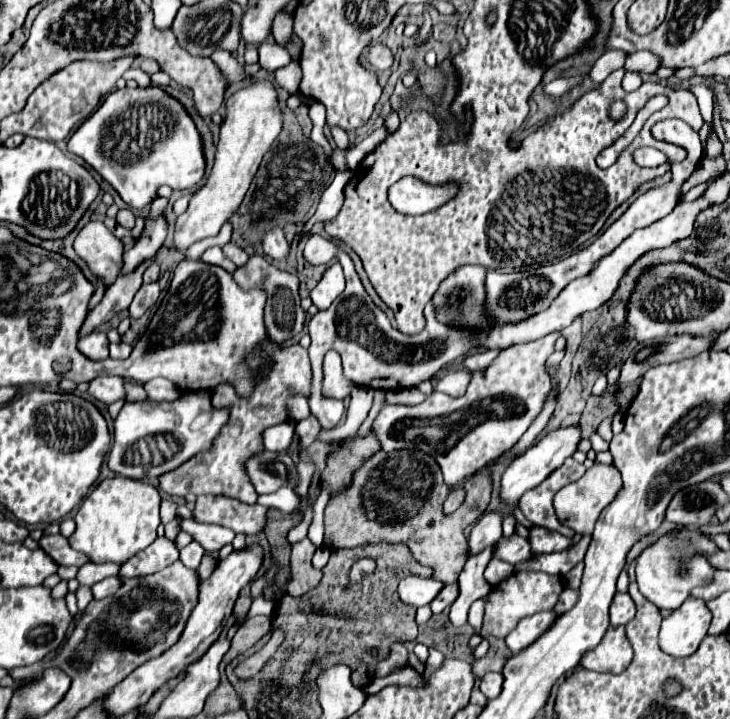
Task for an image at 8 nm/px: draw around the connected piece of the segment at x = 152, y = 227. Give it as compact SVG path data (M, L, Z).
M157 197L153 203L151 203L151 209L149 213L145 215L145 225L143 225L143 231L139 235L139 239L135 241L133 249L127 251L123 255L123 269L121 269L121 275L125 273L131 273L141 261L149 259L151 255L155 255L155 251L163 245L165 237L167 237L167 217L165 217L165 209L169 200L165 197Z

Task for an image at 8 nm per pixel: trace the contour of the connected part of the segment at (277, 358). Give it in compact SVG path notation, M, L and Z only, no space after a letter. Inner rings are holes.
M269 335L263 349L271 353L271 361L275 361L275 369L259 381L259 389L251 397L239 397L231 385L217 385L211 395L211 407L213 409L229 409L229 421L219 431L219 437L215 439L215 445L207 449L207 453L197 453L187 462L161 475L159 489L172 495L184 497L189 493L195 495L227 495L233 499L239 499L243 503L253 505L257 501L257 493L253 485L249 483L249 477L245 473L245 461L253 453L263 451L261 445L261 433L277 423L287 421L285 411L285 399L293 393L303 393L309 397L311 387L311 365L307 349L303 349L299 343L293 345L275 345Z

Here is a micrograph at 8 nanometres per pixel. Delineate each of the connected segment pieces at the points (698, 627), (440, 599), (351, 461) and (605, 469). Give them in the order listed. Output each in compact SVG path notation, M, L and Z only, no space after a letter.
M689 597L675 613L663 619L659 631L659 647L671 657L687 657L697 651L707 635L711 611L703 599Z
M453 583L453 585L445 585L445 587L441 589L441 593L435 597L435 601L431 601L431 603L429 603L431 611L437 615L437 613L441 613L443 609L447 609L447 607L455 601L457 593L459 593L457 583Z
M369 433L365 439L345 441L335 453L327 457L321 485L327 487L331 493L337 493L339 489L343 489L343 485L347 485L351 473L375 451L379 451L379 443L373 433Z
M595 461L593 467L587 469L587 473L579 481L559 489L559 493L555 495L555 513L559 519L565 521L565 525L573 525L573 531L581 535L591 535L597 517L617 497L619 489L623 489L619 471L613 465L603 465Z

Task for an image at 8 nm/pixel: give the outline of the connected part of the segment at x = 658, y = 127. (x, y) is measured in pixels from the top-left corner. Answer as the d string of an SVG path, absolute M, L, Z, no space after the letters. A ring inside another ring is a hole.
M679 119L659 121L652 127L651 132L657 140L678 144L687 150L687 159L683 161L683 165L685 165L685 179L687 179L689 177L687 169L691 167L695 171L695 167L697 167L697 163L699 163L699 159L703 155L699 135L687 123Z

